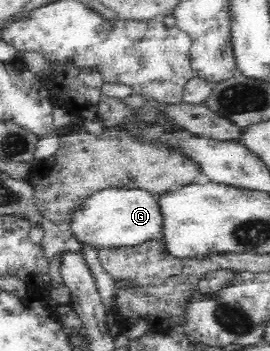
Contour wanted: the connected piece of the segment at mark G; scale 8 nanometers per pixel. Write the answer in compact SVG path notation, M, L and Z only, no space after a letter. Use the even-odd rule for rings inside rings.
M111 186L102 190L94 191L88 196L80 208L74 212L72 221L68 226L77 239L88 241L98 246L134 246L143 242L151 241L164 232L164 213L160 205L161 194L144 189L140 186Z

